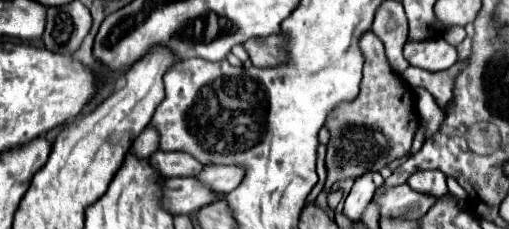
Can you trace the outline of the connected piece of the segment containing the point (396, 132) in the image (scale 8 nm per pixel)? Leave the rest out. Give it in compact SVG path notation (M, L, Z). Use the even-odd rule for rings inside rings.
M370 31L360 39L360 49L366 59L360 95L356 101L340 105L326 121L332 135L326 151L326 167L330 173L326 181L328 187L340 179L360 177L366 171L380 171L390 161L406 155L418 127L414 93L400 81L400 75L390 69L382 41Z

